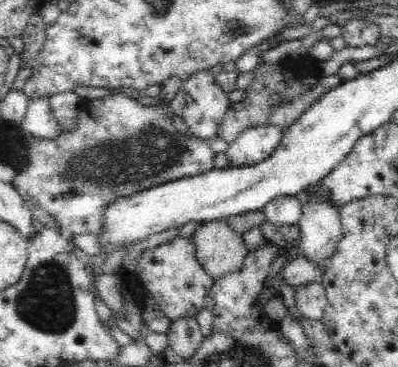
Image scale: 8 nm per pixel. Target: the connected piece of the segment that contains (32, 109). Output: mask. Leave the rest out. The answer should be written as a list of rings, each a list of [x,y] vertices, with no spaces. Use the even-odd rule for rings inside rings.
[[[41,96],[28,100],[25,118],[17,128],[22,136],[53,140],[61,134],[61,127],[49,110],[50,98],[51,96]]]

